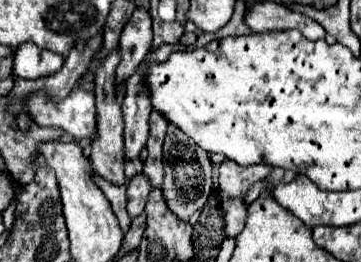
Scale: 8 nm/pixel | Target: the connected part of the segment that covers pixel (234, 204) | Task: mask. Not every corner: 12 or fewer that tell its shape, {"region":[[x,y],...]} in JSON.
{"region":[[267,165],[219,167],[225,233],[235,237],[247,221],[245,193],[269,175]]}

